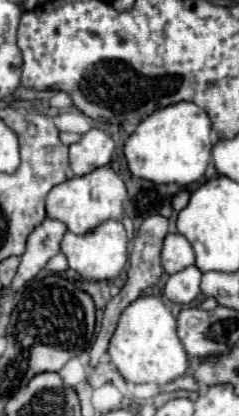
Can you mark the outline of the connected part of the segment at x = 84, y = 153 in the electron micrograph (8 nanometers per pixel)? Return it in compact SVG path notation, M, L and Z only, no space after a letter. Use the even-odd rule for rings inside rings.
M90 129L78 143L70 145L70 167L76 175L86 175L110 163L114 141L102 129Z

